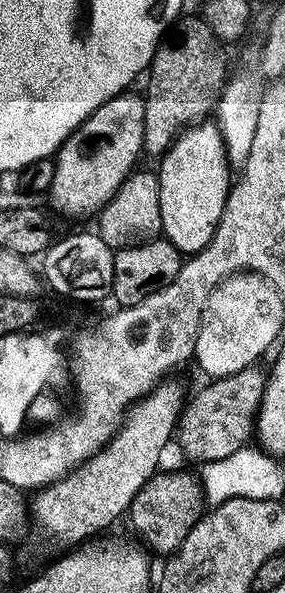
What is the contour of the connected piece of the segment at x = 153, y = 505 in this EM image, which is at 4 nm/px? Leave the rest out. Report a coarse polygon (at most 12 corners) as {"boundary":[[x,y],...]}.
{"boundary":[[163,471],[138,489],[126,515],[167,557],[206,510],[188,471]]}

